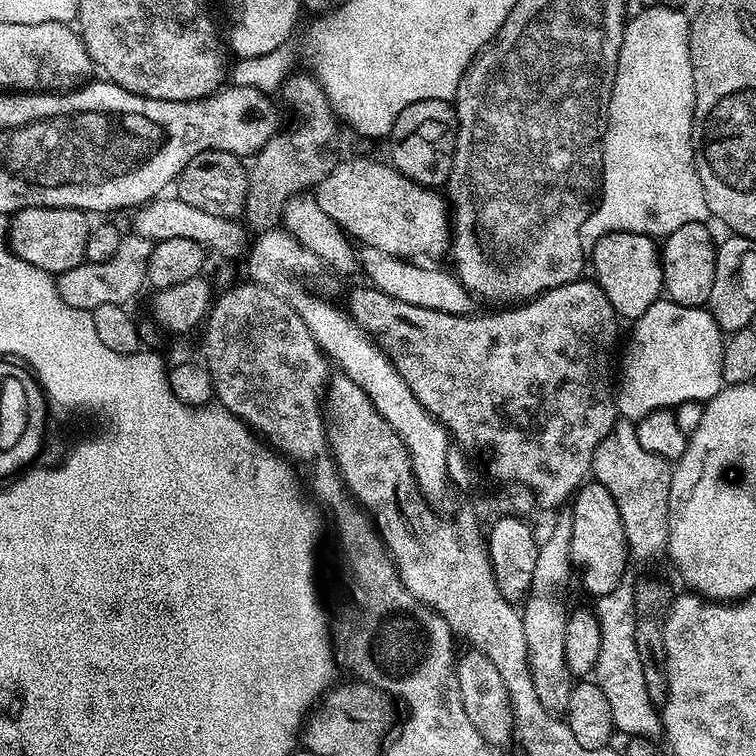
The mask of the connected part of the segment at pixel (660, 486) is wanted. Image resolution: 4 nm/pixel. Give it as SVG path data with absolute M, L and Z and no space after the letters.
M617 421L610 434L595 448L591 475L614 498L622 518L629 555L635 561L650 560L667 549L671 469L669 461L658 458L639 445L635 425L631 421Z

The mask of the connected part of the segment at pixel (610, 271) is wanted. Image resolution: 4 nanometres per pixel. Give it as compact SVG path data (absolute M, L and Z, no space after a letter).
M611 232L596 243L590 254L590 268L591 271L592 268L596 271L594 279L606 294L606 298L610 298L610 306L615 310L617 317L624 319L625 316L628 322L634 322L642 314L646 314L646 310L650 310L652 304L661 299L664 290L664 275L660 265L660 254L661 249L653 237L633 232Z

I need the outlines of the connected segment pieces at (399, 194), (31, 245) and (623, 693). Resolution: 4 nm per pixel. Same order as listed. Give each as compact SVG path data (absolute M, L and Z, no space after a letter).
M341 159L318 182L314 195L322 214L335 222L336 227L343 230L349 237L360 239L363 246L374 246L374 250L382 250L391 256L401 257L409 262L415 261L416 256L440 256L450 248L450 216L446 211L446 200L439 191L423 188L420 184L408 180L393 168L391 163L379 164L376 160L344 160Z
M24 208L11 217L8 244L12 253L38 270L59 274L85 263L86 238L90 220L78 208Z
M621 582L610 597L612 613L600 616L602 646L598 650L594 680L602 694L606 694L606 702L610 702L613 729L617 733L625 732L624 736L628 738L637 736L656 742L664 735L664 725L660 723L657 705L653 704L646 692L641 660L634 646L634 596L633 589Z

